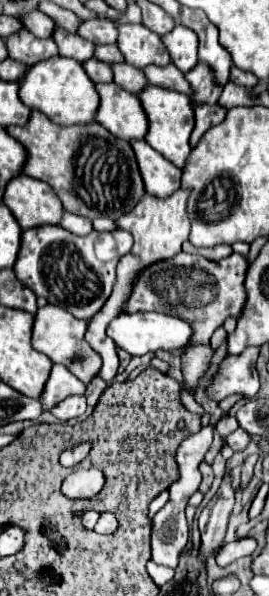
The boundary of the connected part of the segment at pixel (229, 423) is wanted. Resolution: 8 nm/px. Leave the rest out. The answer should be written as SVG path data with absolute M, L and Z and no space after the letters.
M224 415L218 423L216 423L216 431L220 433L222 437L222 445L226 445L226 437L232 433L232 429L236 429L236 419L232 415Z

